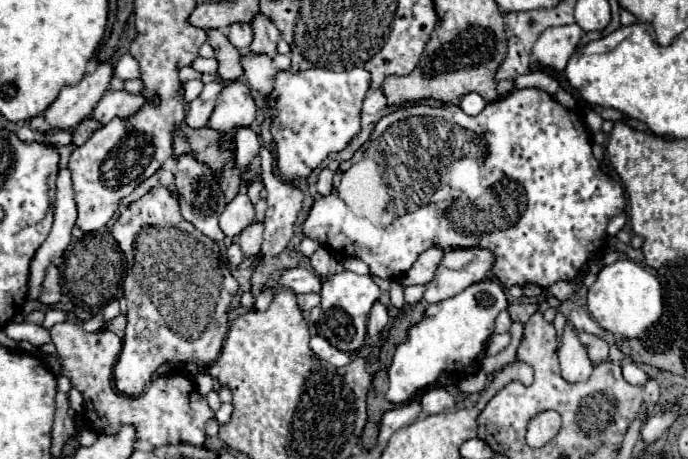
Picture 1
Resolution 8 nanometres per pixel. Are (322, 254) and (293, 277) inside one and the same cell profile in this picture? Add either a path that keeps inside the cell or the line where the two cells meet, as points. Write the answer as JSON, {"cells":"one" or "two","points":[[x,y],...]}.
{"cells":"two","points":[[308,265],[311,269],[313,269],[313,271],[316,274],[318,274],[318,276],[326,277],[327,275],[329,275],[329,273],[333,272]]}

